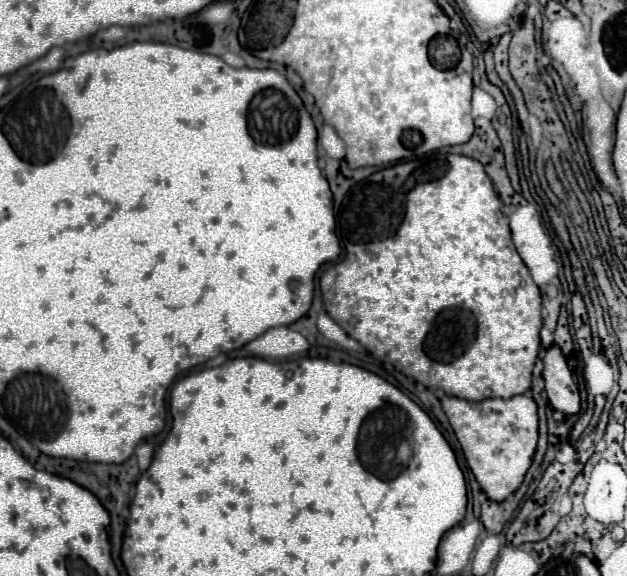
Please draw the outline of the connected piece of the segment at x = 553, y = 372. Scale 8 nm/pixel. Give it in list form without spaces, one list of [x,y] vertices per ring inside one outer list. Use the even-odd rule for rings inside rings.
[[[558,346],[546,350],[544,356],[544,382],[550,405],[562,414],[578,414],[580,412],[580,394],[578,386],[572,380],[572,372],[566,364],[566,358]]]

